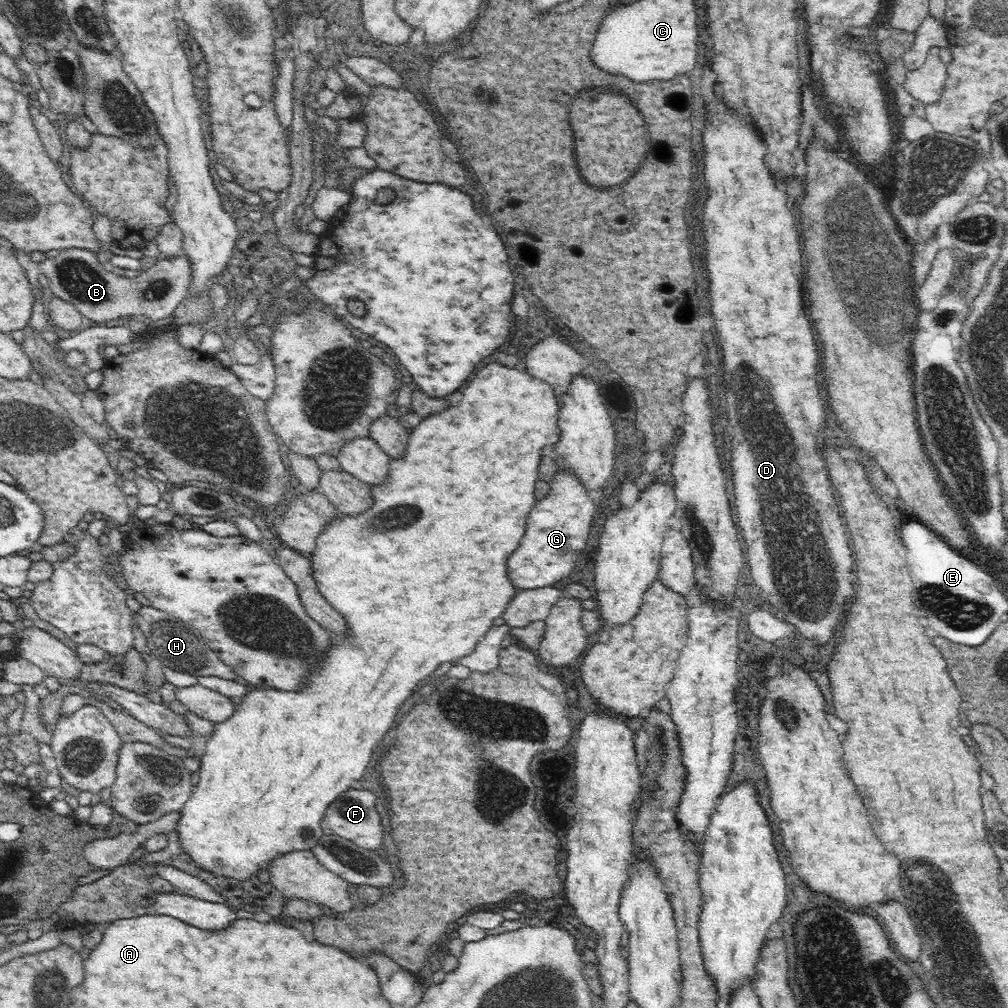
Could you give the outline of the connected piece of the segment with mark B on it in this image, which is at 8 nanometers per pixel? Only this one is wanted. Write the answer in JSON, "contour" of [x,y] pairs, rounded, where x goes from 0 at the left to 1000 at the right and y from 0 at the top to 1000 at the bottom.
{"contour":[[[86,246],[62,247],[57,254],[38,261],[38,266],[48,277],[55,295],[72,302],[93,322],[115,318],[121,313],[144,313],[150,320],[168,314],[186,297],[187,284],[189,283],[189,260],[186,254],[161,257],[131,278],[102,264],[97,254]]]}

